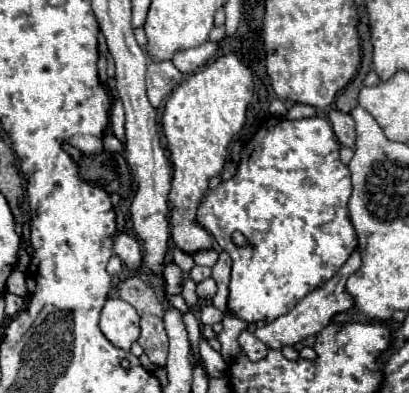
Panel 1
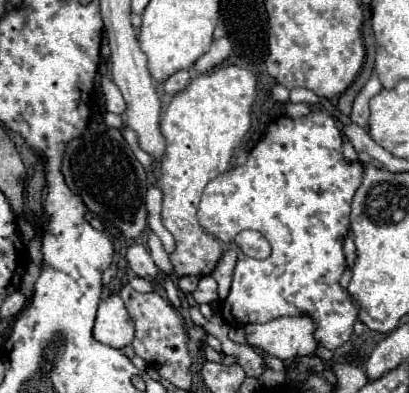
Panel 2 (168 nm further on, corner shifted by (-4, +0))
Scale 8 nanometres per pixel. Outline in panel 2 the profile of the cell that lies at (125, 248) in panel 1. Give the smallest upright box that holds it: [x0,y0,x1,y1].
[126,243,158,279]

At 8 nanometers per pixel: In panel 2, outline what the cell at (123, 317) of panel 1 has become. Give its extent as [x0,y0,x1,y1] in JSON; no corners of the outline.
[94,295,134,349]

